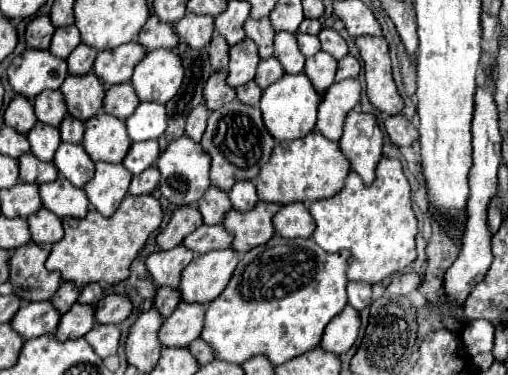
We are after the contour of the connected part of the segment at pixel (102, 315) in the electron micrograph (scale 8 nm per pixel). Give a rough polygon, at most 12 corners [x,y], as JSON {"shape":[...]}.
{"shape":[[106,294],[96,304],[98,324],[120,324],[132,304]]}

